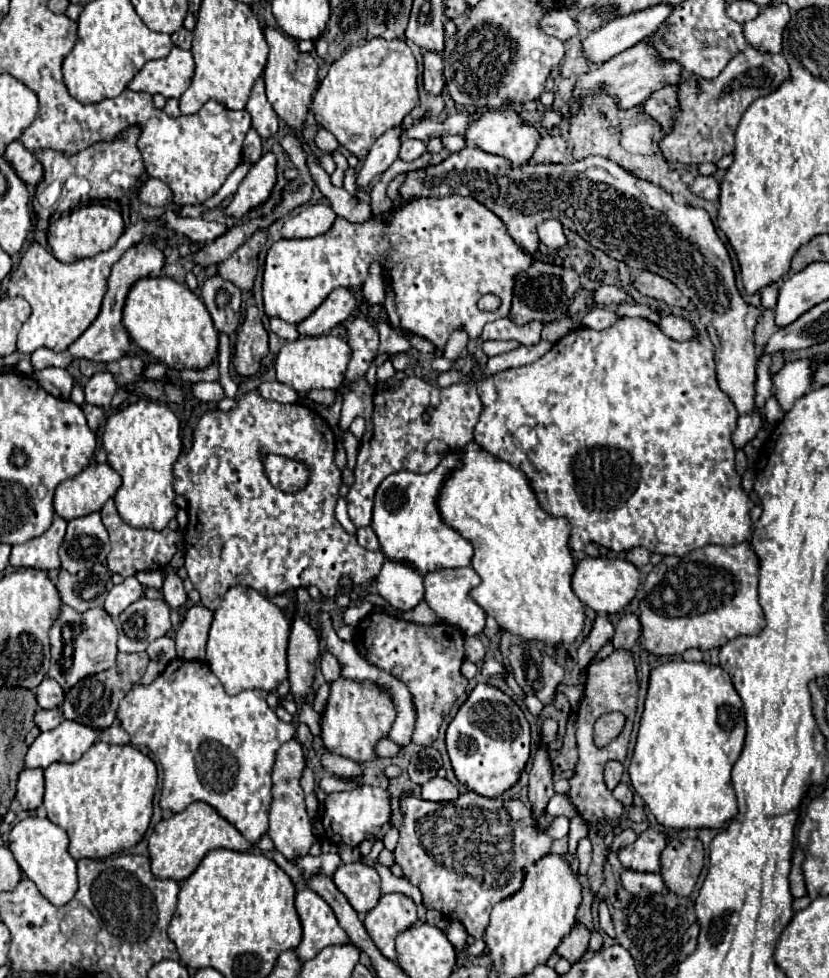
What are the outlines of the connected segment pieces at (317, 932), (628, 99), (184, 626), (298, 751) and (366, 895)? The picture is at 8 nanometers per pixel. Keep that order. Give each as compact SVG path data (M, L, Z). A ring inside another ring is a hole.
M299 889L295 895L295 907L303 925L303 939L297 947L301 961L313 959L327 945L343 945L349 941L347 933L337 923L333 909L313 889Z
M647 39L647 41L639 41L637 45L621 51L619 55L611 57L599 69L593 69L587 75L581 75L581 79L575 85L577 87L575 97L587 95L593 87L599 87L605 93L615 95L621 109L629 109L629 107L635 107L635 105L641 105L643 101L647 101L647 97L653 91L657 91L657 89L661 89L665 85L677 83L681 73L683 73L681 63L679 61L665 61L659 55L659 51L653 47L653 41Z
M193 605L187 609L177 633L177 655L187 661L203 661L205 659L205 645L207 633L213 621L213 611L203 605Z
M297 739L287 741L285 745L281 745L281 749L277 751L275 757L275 765L273 765L273 801L271 801L271 809L269 809L269 831L267 835L273 839L275 849L279 849L289 861L293 861L297 855L305 855L309 853L311 845L315 843L315 835L311 831L311 819L305 811L305 801L303 801L303 789L299 785L301 781L301 773L305 769L305 755L303 755L303 747Z
M363 863L339 865L333 881L357 913L371 911L381 897L379 873Z

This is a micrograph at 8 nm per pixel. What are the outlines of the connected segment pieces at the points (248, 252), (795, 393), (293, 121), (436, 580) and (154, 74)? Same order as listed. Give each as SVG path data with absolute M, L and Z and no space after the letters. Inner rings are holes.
M257 231L245 245L241 245L229 259L221 261L217 267L217 275L231 281L243 291L249 291L253 287L257 269L259 269L259 251L265 245L267 237L263 231Z
M797 359L787 363L779 373L773 375L775 395L783 407L783 411L789 411L793 407L793 401L803 397L807 389L811 387L811 361L809 359Z
M265 27L265 37L269 43L269 57L267 65L263 71L265 87L267 87L267 99L273 105L275 113L291 127L295 133L301 133L309 105L311 105L311 95L317 89L317 63L309 53L301 53L297 49L297 43L291 37L285 37L281 31L273 27Z
M473 567L441 569L425 575L425 601L443 621L459 627L465 635L479 635L485 627L485 611L469 597L469 591L481 583Z
M173 47L163 59L155 59L143 65L143 69L131 79L131 91L161 93L163 97L181 97L191 85L195 73L195 63L191 51Z

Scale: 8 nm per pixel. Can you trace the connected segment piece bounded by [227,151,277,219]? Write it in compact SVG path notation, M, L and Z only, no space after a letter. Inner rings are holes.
M267 151L257 163L251 165L249 173L241 181L237 193L233 195L233 201L227 207L227 215L243 219L249 209L261 205L269 197L275 185L275 163L275 155Z

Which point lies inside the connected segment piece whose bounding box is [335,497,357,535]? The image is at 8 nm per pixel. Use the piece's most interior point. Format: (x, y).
(341, 512)

